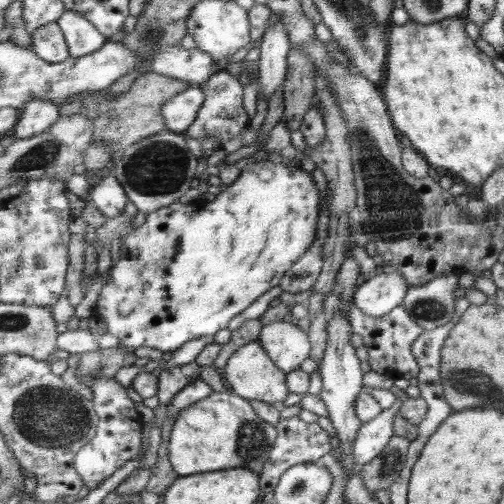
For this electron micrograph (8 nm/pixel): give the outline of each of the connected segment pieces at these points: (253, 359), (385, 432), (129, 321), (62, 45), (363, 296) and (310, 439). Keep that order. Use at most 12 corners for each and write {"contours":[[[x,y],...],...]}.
{"contours":[[[259,340],[230,360],[225,383],[242,399],[282,406],[286,373]],[[404,398],[360,426],[352,444],[358,470],[384,452]],[[250,163],[122,239],[126,353],[226,330],[314,242],[318,190]],[[59,21],[36,29],[34,48],[66,62],[71,48]],[[400,273],[369,276],[357,288],[358,309],[381,317],[409,292]],[[295,416],[275,426],[277,440],[261,473],[274,492],[292,466],[333,449],[317,422]]]}

